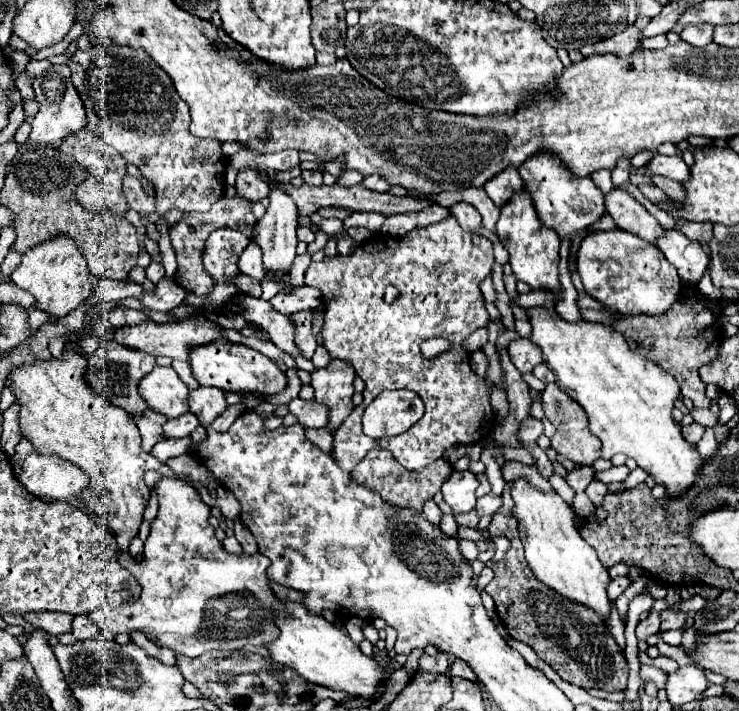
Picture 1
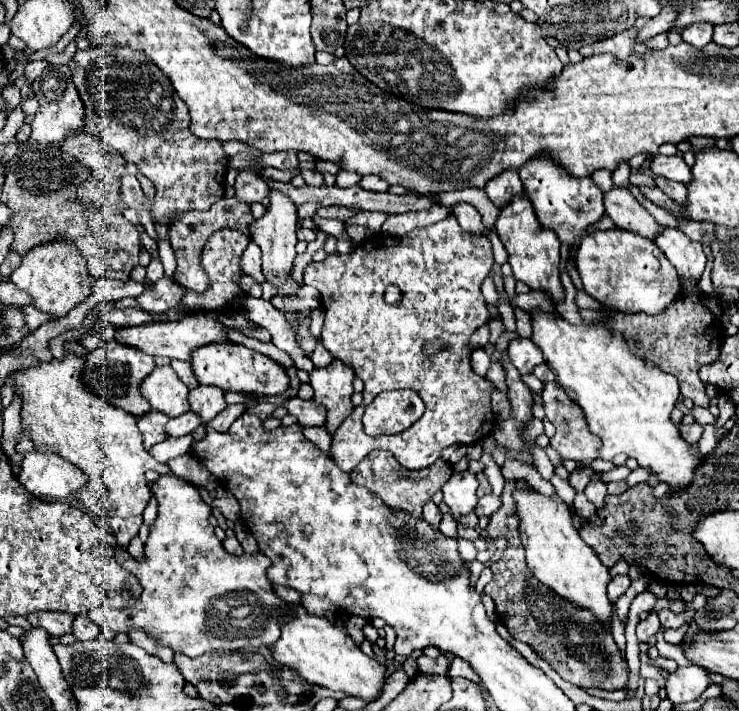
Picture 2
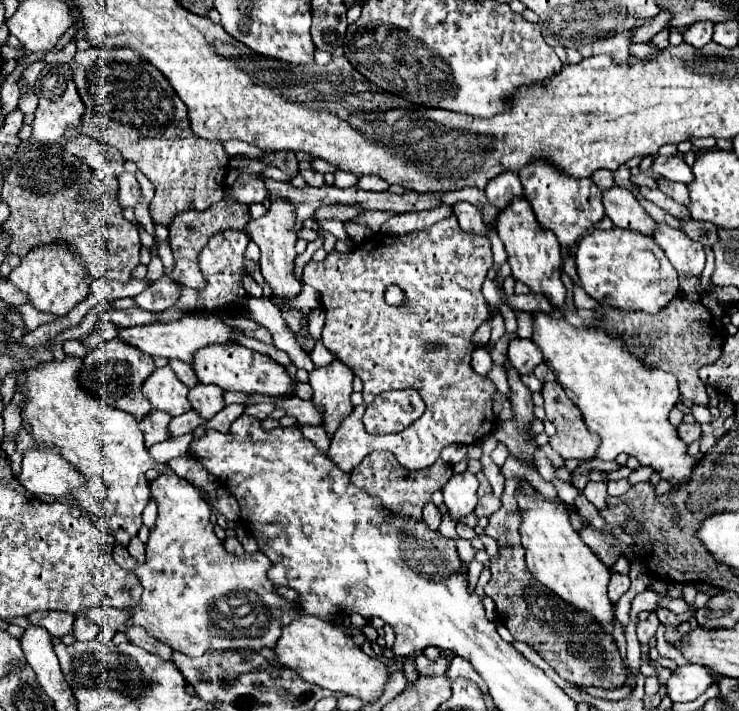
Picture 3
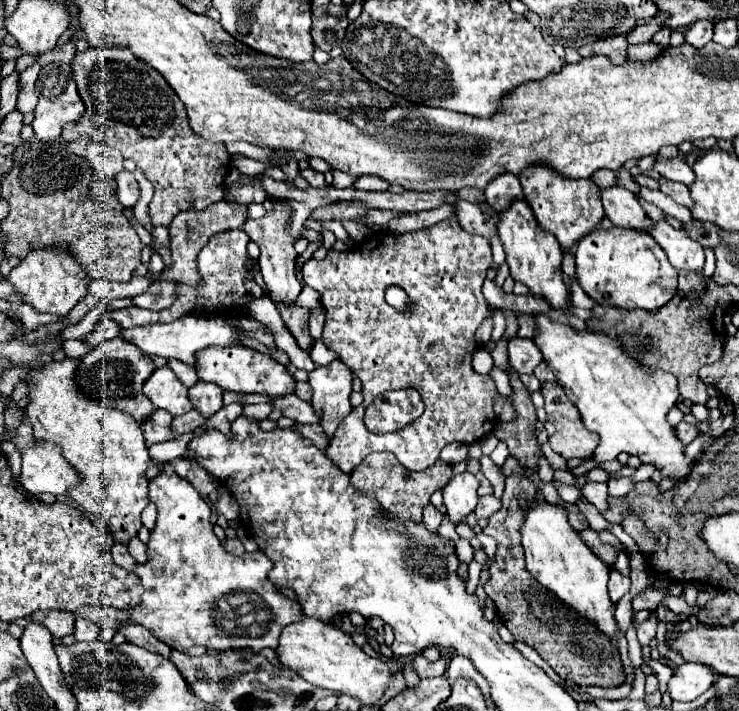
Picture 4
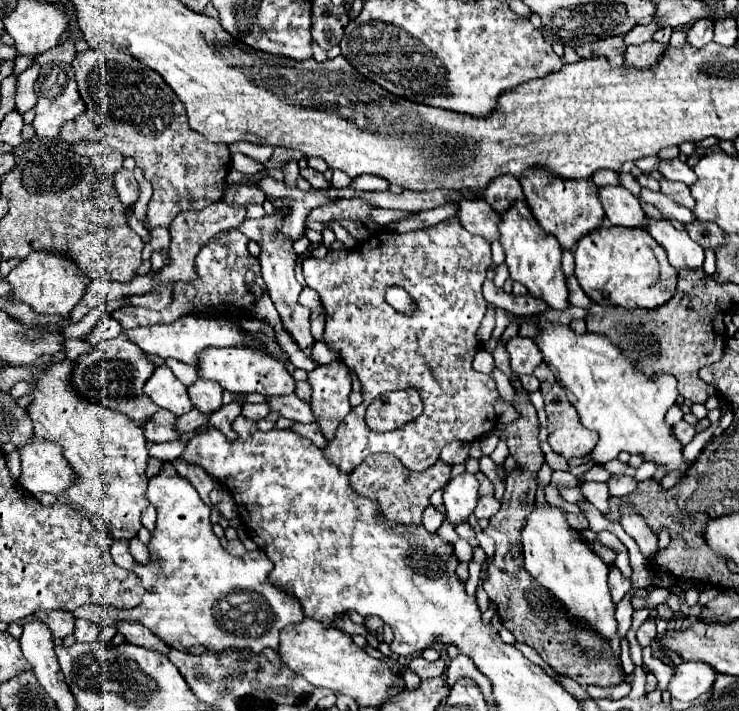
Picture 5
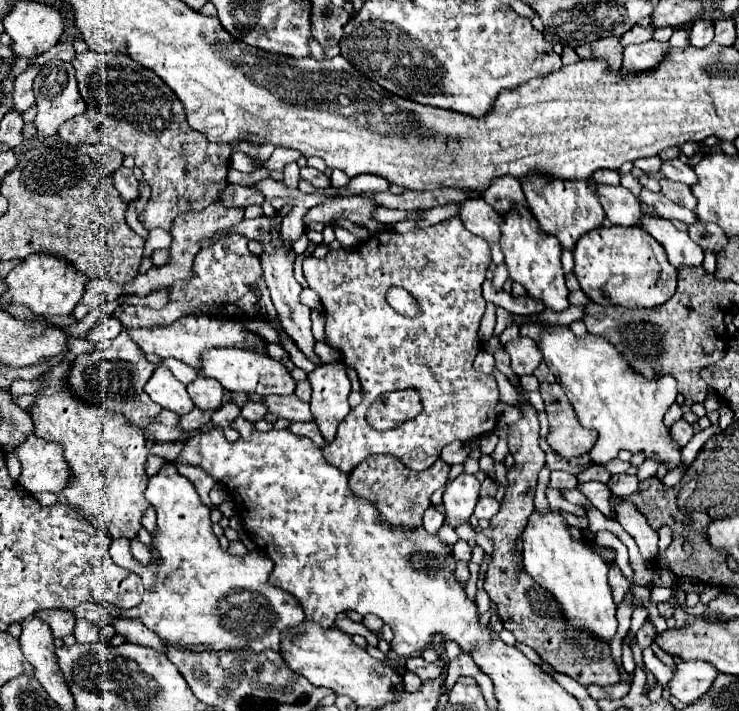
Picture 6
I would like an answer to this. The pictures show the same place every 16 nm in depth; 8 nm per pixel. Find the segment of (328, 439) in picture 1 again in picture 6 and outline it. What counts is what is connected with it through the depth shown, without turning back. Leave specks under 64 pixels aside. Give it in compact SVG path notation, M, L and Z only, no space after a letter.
M292 422L288 429L292 430L296 435L310 438L320 448L326 444L324 438L322 438L322 434L320 434L320 430L318 430L318 426L316 426L316 422Z

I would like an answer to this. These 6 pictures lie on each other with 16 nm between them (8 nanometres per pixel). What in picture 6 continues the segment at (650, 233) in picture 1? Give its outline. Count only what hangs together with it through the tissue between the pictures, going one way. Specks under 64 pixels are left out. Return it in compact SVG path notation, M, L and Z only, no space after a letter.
M592 178L588 182L592 184L592 188L596 188L596 196L612 224L618 224L618 226L636 226L638 224L638 220L642 216L642 208L640 208L638 198L630 190L626 190L624 186L598 184Z

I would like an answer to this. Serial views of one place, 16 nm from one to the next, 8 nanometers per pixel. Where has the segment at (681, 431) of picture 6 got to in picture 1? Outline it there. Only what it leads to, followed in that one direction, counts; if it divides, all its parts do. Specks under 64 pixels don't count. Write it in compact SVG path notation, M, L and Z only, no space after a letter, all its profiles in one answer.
M690 424L690 426L682 426L682 436L684 436L684 440L686 442L690 442L690 444L696 444L700 438L702 438L702 434L704 434L704 426L700 426L700 424Z

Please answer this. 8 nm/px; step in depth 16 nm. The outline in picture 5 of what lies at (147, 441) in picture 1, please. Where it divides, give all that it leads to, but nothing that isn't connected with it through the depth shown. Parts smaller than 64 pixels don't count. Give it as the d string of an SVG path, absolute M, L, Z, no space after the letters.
M160 410L152 424L148 424L148 428L144 428L144 436L148 442L170 442L170 440L178 440L182 438L182 434L176 430L176 414L168 412L168 410Z

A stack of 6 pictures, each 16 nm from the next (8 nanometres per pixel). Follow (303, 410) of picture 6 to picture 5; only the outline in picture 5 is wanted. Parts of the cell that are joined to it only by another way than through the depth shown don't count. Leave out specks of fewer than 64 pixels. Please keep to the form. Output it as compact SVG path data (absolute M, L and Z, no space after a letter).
M296 394L292 396L266 396L266 404L270 412L278 412L282 418L290 418L294 422L314 422L310 404L302 402Z

